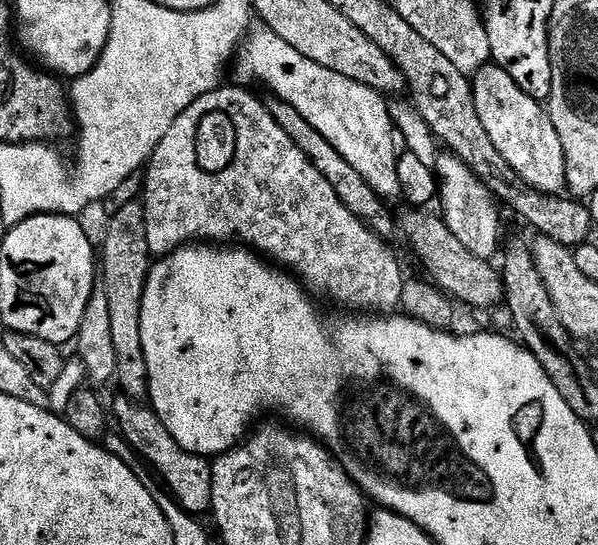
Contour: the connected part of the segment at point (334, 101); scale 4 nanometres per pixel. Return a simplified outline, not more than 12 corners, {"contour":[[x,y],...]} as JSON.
{"contour":[[254,31],[238,70],[293,106],[382,200],[401,196],[386,97]]}

